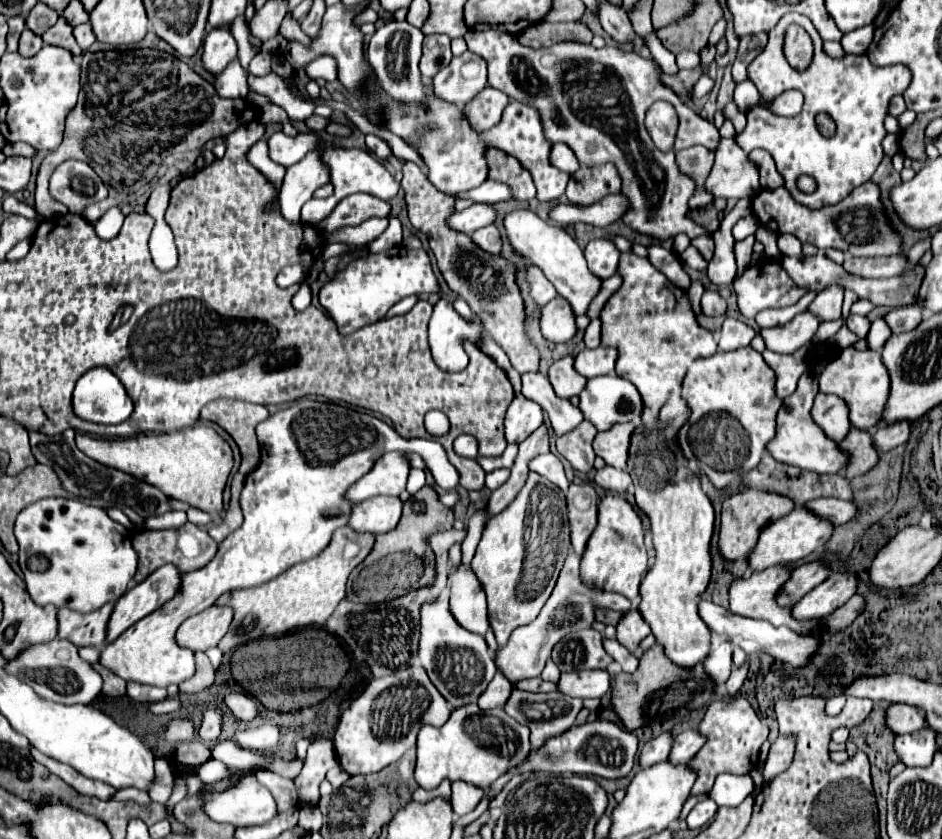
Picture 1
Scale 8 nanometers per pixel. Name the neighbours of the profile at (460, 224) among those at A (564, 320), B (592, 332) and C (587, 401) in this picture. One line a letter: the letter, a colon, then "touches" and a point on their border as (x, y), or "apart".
A: apart
B: apart
C: apart

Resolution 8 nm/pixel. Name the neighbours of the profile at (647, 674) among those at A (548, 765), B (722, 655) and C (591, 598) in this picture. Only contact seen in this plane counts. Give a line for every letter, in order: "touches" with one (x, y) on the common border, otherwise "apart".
A: touches (628, 728)
B: touches (710, 676)
C: apart

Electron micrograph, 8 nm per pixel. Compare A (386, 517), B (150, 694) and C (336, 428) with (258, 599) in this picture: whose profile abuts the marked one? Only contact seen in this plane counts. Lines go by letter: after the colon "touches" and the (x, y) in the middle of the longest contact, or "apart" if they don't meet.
A: touches (360, 531)
B: apart
C: touches (301, 561)

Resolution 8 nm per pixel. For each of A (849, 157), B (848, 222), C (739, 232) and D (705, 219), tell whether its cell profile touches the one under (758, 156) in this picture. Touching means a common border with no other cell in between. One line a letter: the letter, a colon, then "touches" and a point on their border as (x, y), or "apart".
A: touches (773, 160)
B: touches (772, 188)
C: apart
D: apart

